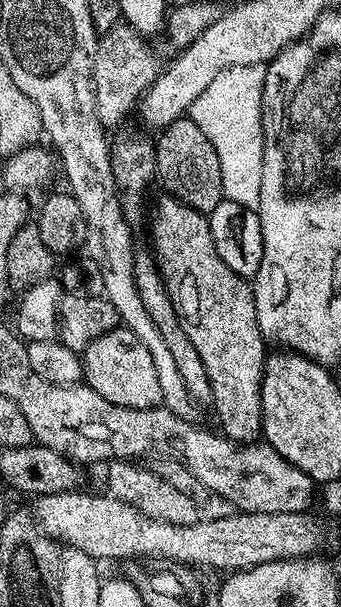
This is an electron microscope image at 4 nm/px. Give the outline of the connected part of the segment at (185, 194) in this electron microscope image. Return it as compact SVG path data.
M188 116L178 118L168 124L157 135L154 142L156 152L157 181L167 195L179 198L201 214L209 216L216 204L224 201L220 184L220 156L216 156L216 148L208 141L208 136L200 132L200 128Z

